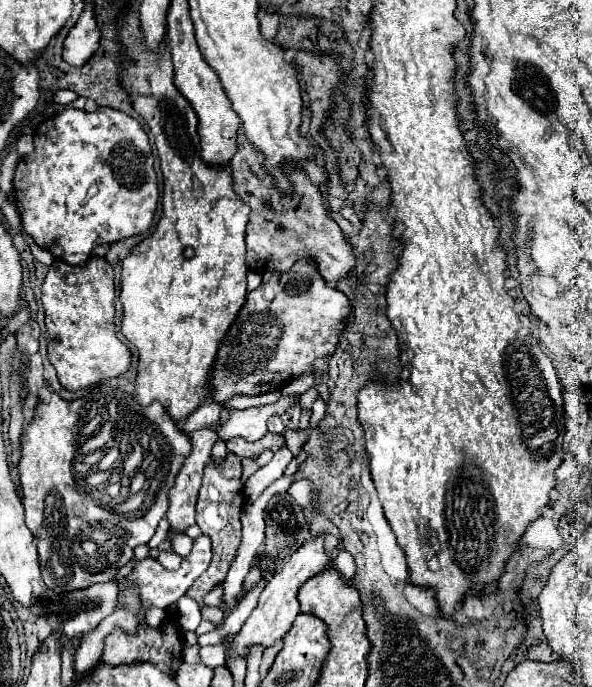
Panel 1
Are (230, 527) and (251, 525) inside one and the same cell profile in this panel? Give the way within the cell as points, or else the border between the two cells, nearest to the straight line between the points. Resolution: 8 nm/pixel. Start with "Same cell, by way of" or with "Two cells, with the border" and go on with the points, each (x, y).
Two cells, with the border (223, 584), (242, 541), (240, 516), (247, 502)

